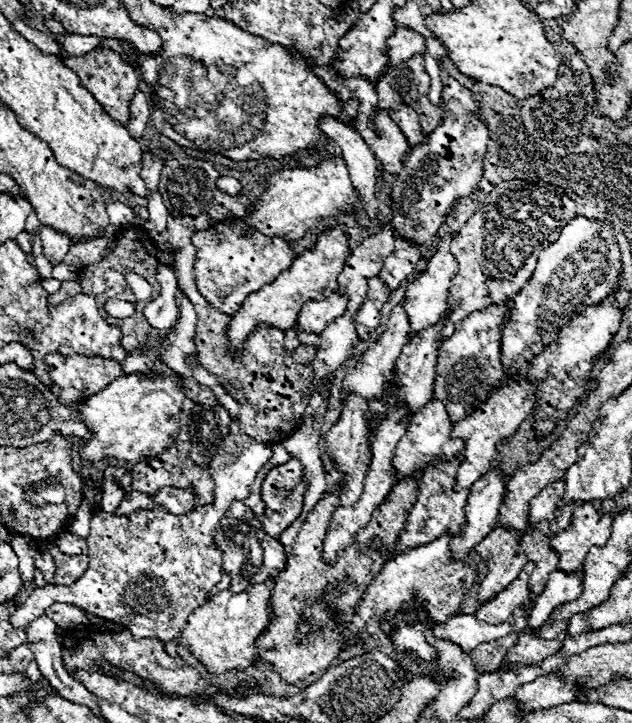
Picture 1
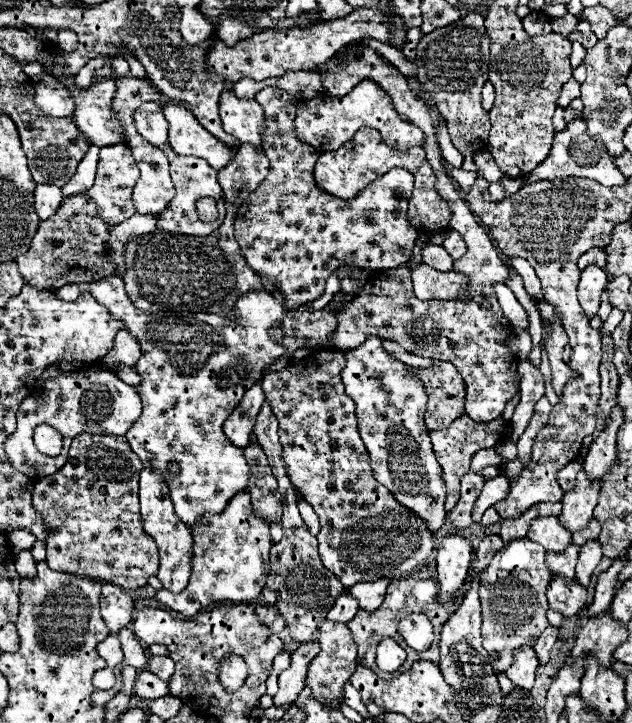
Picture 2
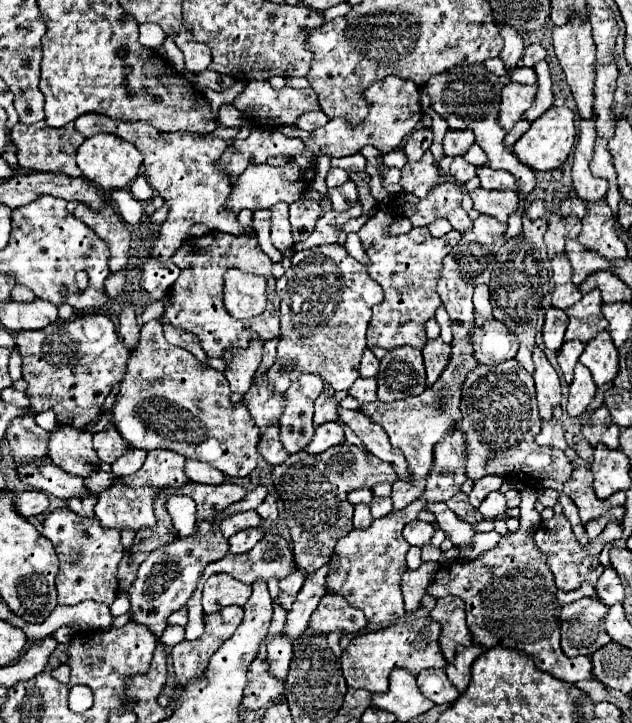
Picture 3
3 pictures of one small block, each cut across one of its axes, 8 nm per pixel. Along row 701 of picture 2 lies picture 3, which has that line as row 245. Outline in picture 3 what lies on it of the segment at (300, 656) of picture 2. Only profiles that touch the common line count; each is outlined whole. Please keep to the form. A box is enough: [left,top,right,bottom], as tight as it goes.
[270,204,294,252]

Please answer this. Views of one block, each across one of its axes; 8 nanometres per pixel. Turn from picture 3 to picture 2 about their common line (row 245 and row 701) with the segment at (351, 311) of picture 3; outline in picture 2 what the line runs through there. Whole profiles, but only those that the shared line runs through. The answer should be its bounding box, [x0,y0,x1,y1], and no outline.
[306,622,356,706]

